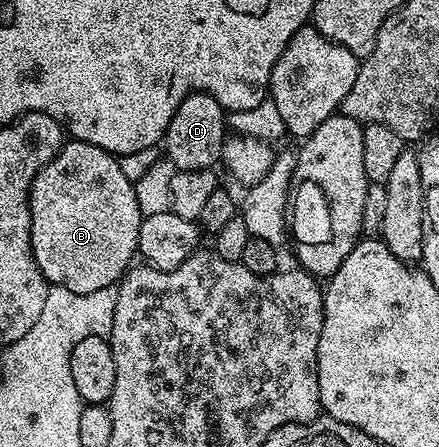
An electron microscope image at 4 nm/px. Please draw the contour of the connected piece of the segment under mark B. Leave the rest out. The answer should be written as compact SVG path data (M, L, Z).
M71 139L59 148L59 154L48 165L41 167L41 171L33 179L31 198L29 199L29 207L31 208L31 250L37 259L37 267L42 271L48 286L60 285L74 293L101 291L112 288L117 282L121 281L122 276L132 266L138 254L140 223L143 216L138 203L136 184L132 178L129 179L118 161L120 160L114 154L105 151L101 147L93 147L93 143Z

